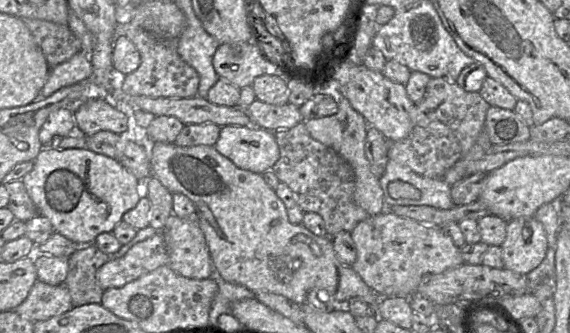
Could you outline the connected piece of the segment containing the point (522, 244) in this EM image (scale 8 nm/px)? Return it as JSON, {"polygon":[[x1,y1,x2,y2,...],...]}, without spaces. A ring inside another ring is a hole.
{"polygon":[[534,216,507,222,506,238,501,245,504,268,528,274,542,263,548,248,545,229]]}

